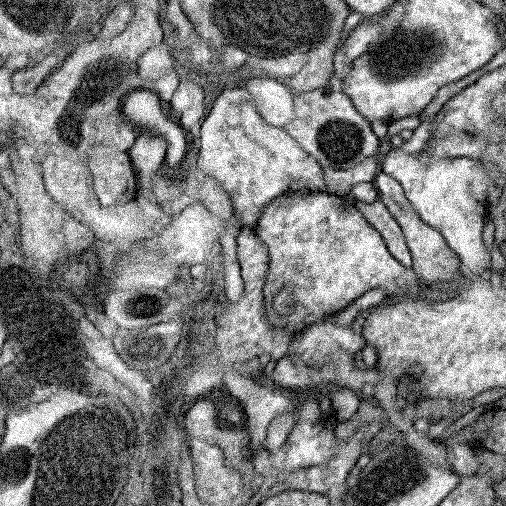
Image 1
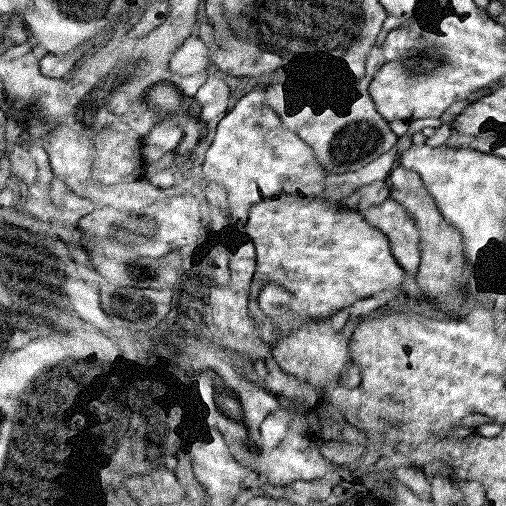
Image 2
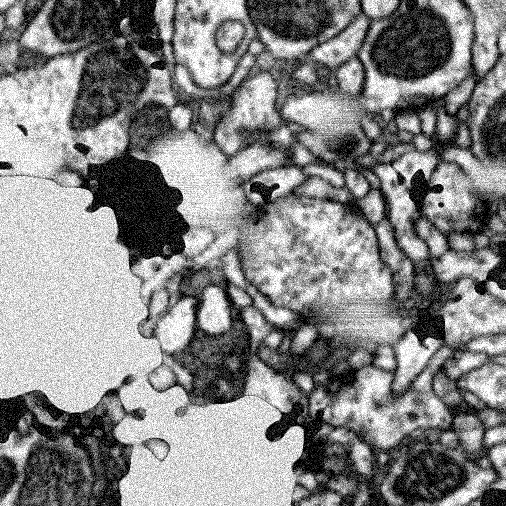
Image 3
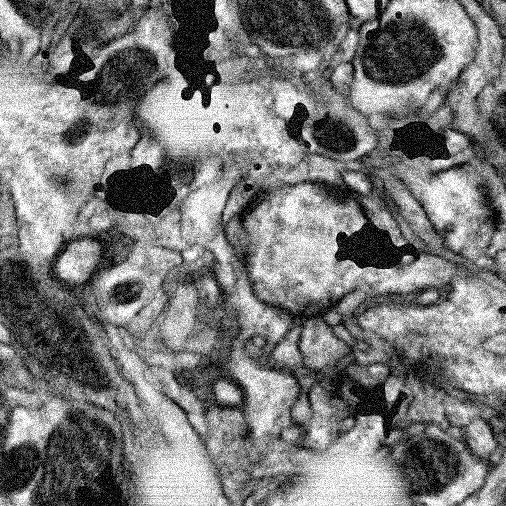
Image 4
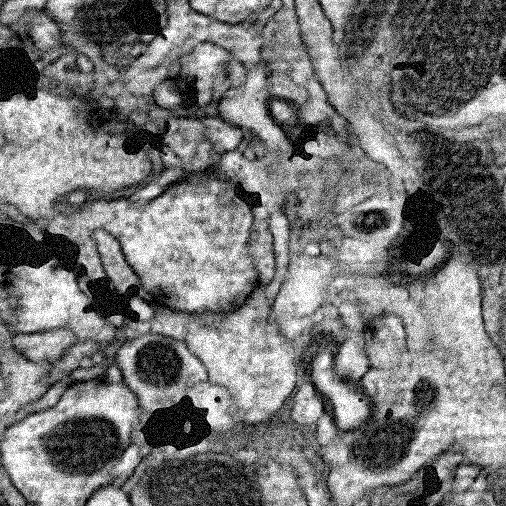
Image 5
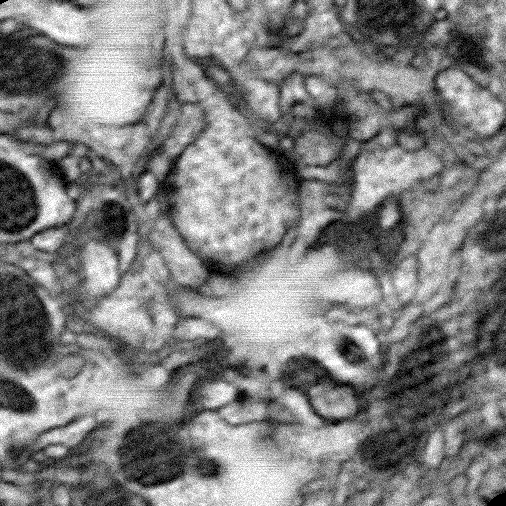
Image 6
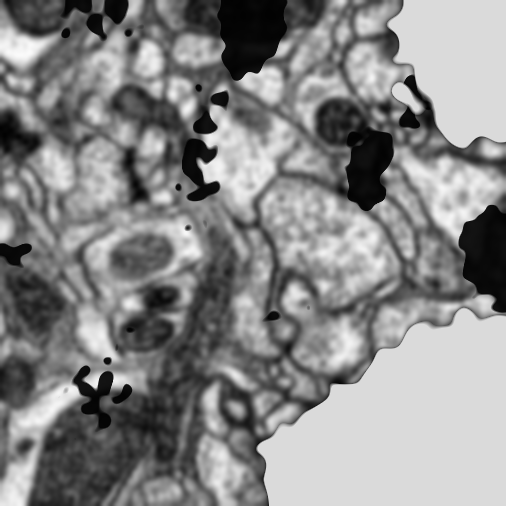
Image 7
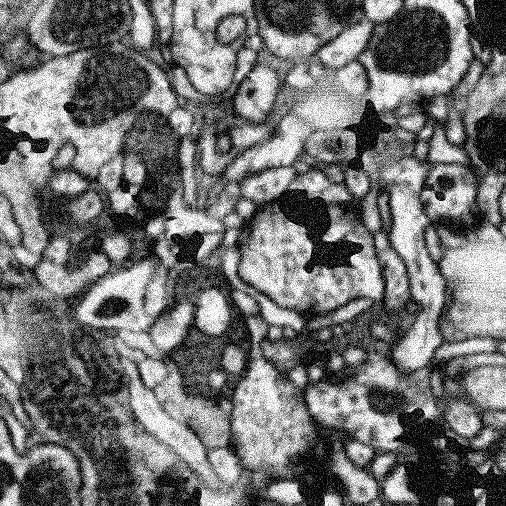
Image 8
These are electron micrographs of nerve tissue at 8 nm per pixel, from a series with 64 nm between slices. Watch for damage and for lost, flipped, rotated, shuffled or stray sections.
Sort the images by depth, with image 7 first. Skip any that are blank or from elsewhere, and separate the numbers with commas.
7, 2, 1, 5, 4, 6, 3, 8

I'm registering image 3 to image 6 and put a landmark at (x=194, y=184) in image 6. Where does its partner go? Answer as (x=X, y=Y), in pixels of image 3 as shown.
(x=341, y=228)

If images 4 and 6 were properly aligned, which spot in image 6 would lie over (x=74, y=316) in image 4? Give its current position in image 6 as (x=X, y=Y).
(x=387, y=384)

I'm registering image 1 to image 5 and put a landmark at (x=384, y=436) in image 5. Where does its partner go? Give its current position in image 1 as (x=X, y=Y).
(x=106, y=86)

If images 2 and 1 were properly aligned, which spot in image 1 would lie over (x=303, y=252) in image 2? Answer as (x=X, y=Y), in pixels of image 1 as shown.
(x=316, y=248)

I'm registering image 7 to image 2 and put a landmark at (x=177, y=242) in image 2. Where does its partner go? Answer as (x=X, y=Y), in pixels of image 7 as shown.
(x=191, y=258)

